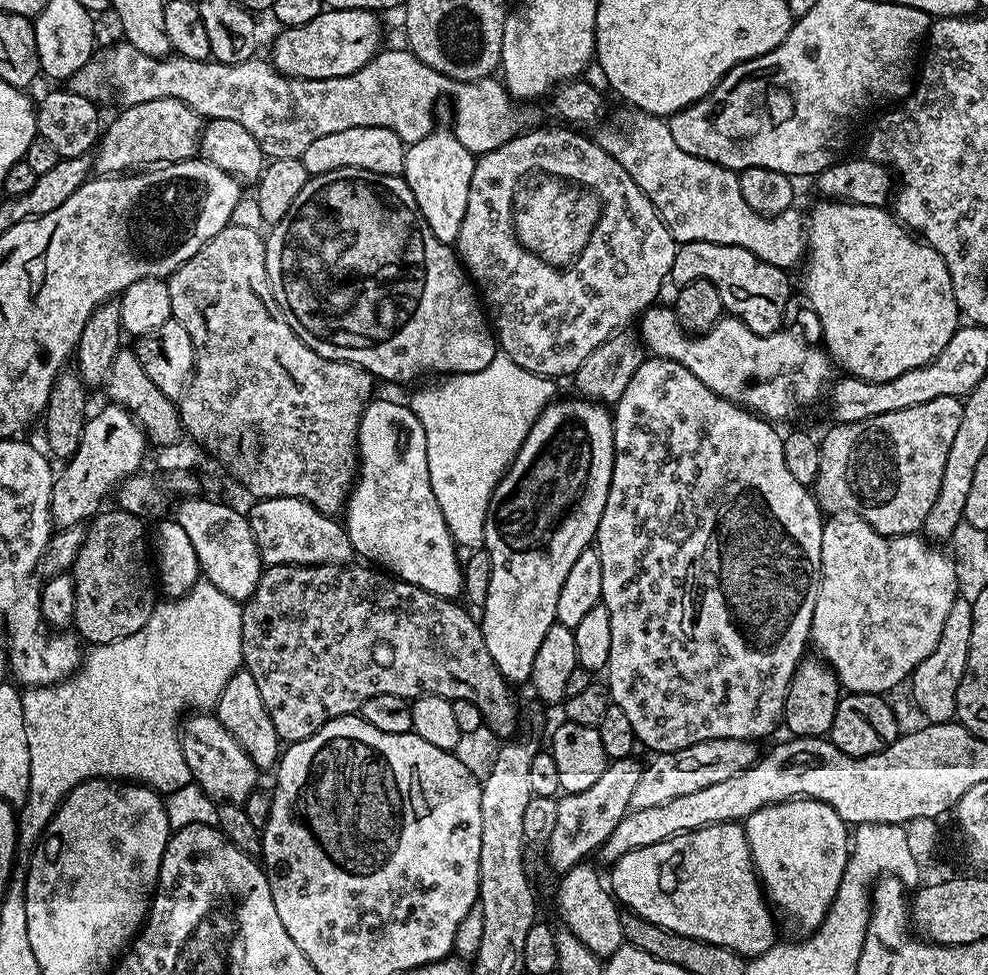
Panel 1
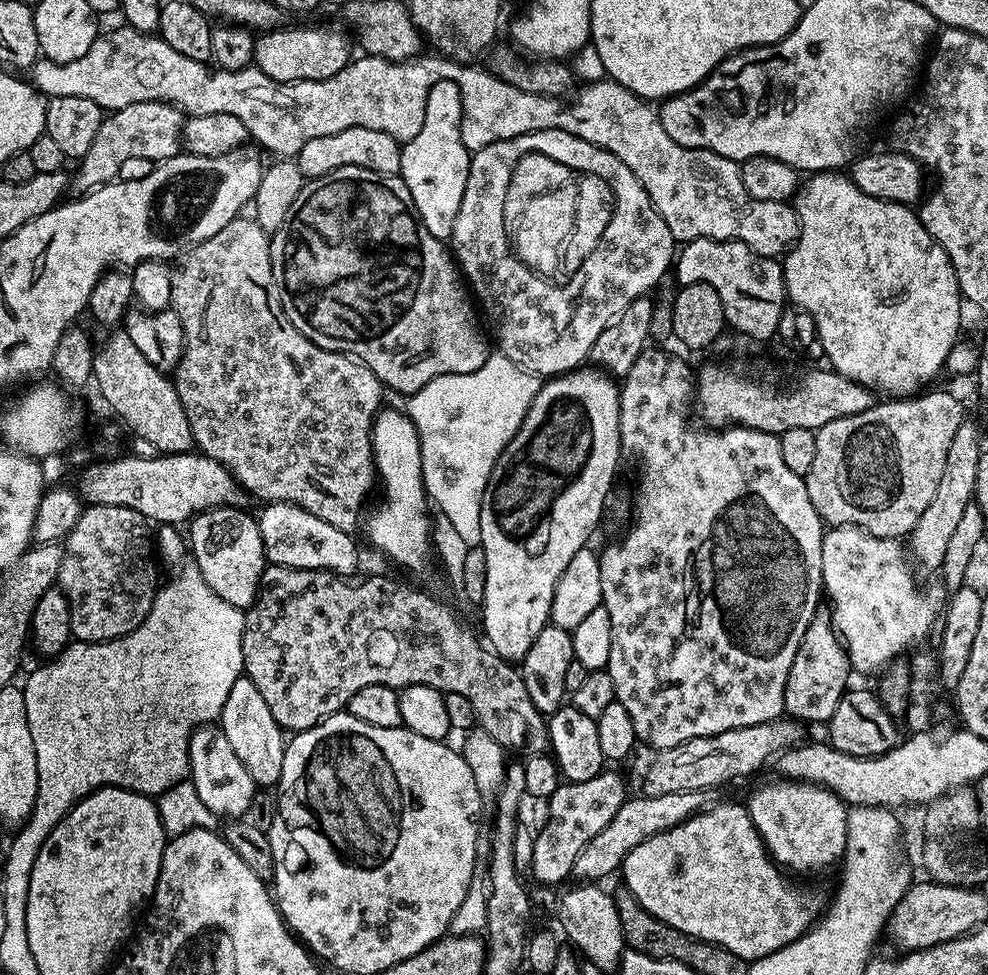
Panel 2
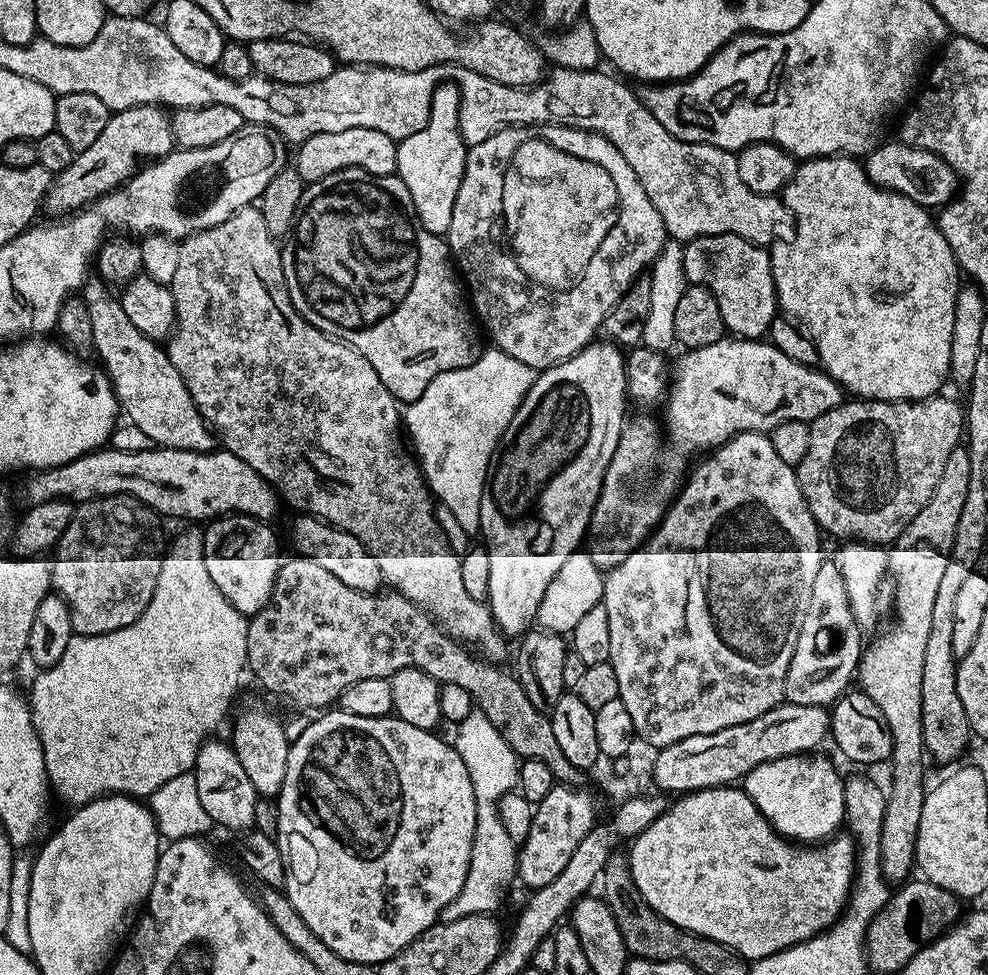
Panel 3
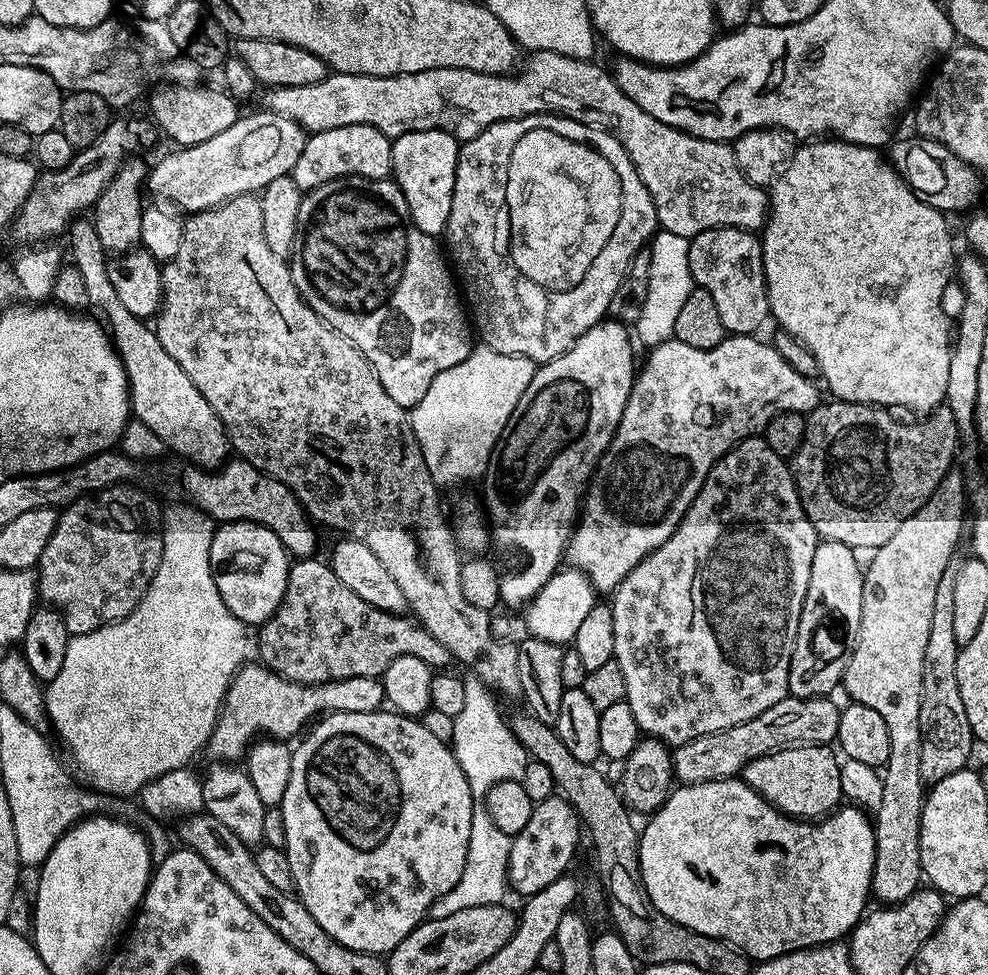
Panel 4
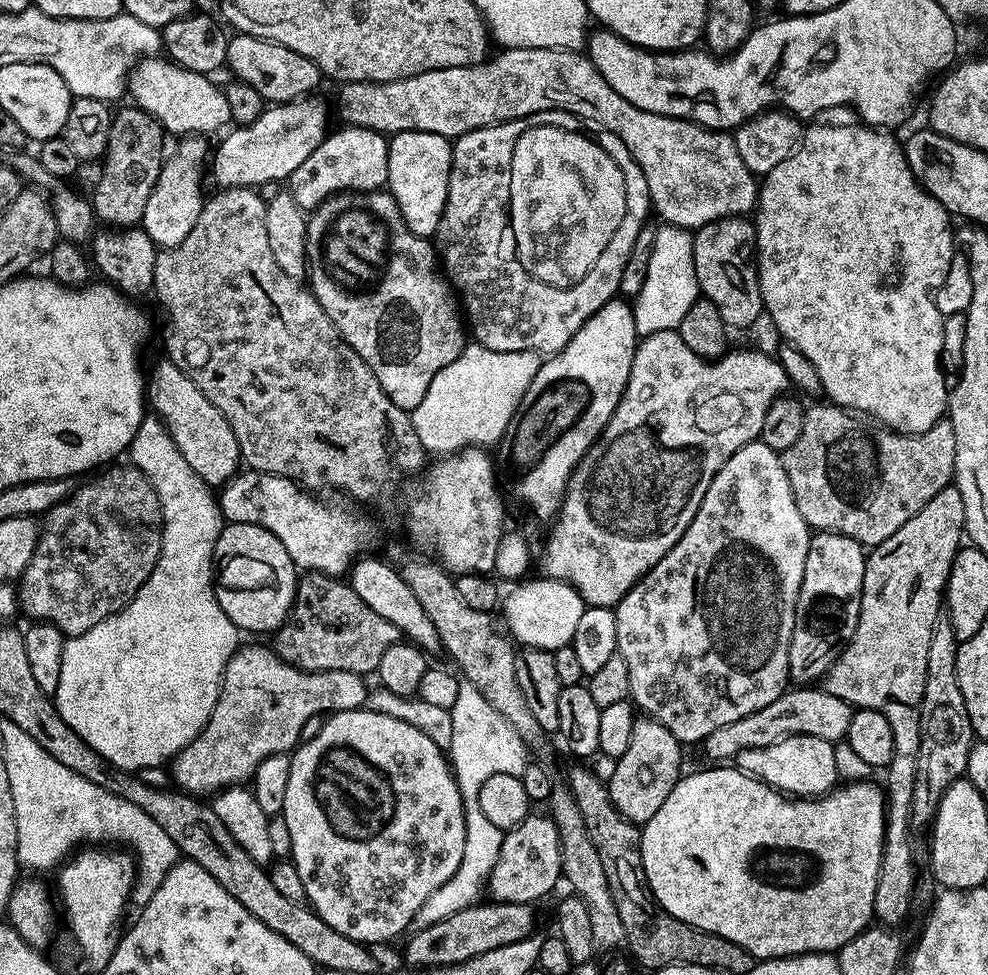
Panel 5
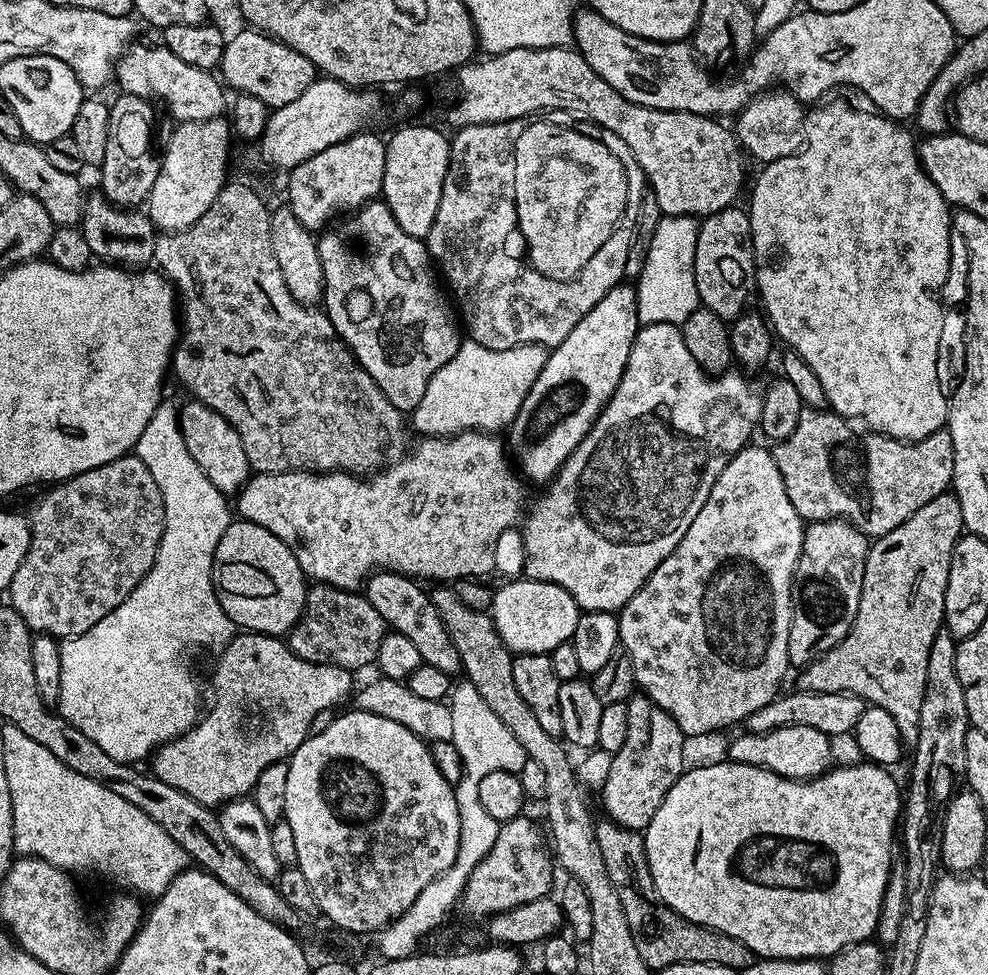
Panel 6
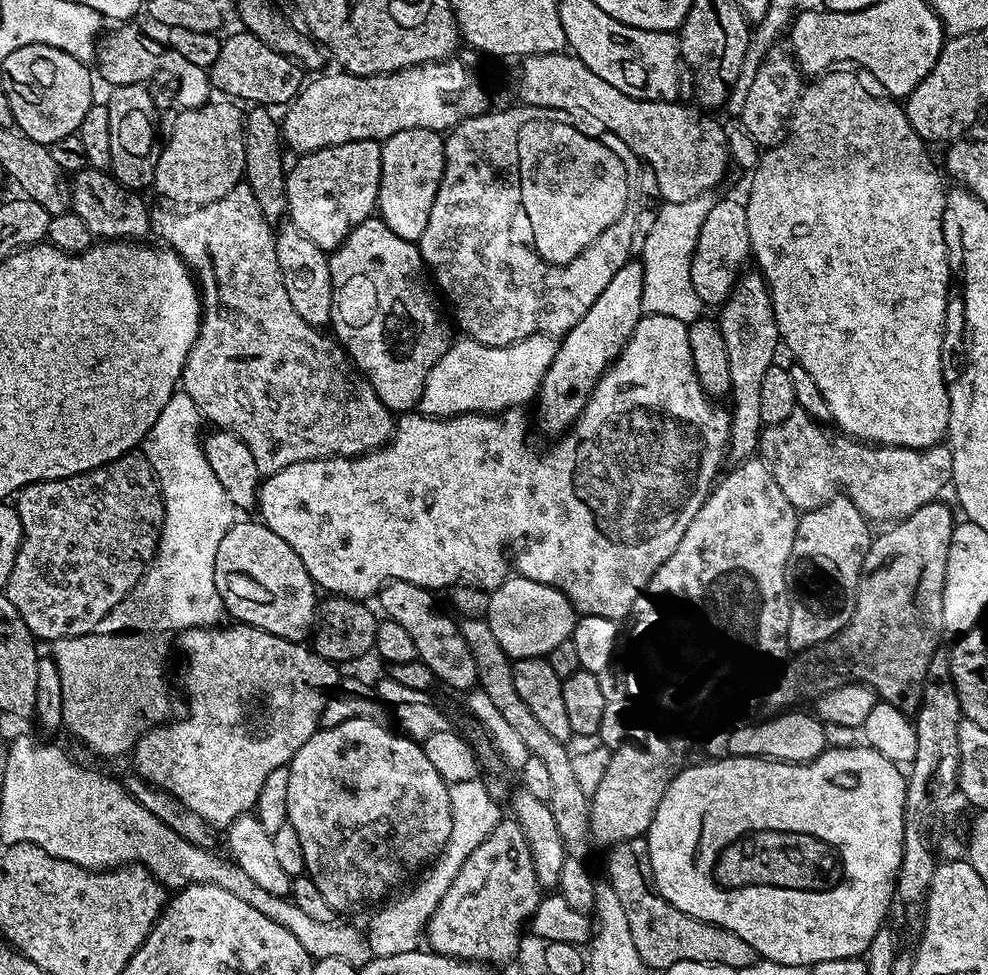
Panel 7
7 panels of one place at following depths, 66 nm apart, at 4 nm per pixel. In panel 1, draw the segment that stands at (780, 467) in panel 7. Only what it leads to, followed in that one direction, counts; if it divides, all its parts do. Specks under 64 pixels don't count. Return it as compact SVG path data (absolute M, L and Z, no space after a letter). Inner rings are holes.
M947 396L934 398L934 402L922 402L922 406L862 418L862 422L833 423L832 429L820 440L821 462L814 485L816 503L828 514L854 514L883 536L919 533L926 522L926 514L930 514L930 506L934 506L934 498L938 498L942 470L946 470L946 457L954 443L958 422L962 422L963 409L963 403L957 397Z

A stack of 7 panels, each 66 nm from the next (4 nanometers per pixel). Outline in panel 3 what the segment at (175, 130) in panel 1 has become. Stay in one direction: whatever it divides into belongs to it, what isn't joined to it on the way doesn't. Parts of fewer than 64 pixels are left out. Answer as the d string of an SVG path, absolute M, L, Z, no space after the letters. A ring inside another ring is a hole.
M143 104L112 112L98 139L86 146L86 150L75 153L66 170L53 175L52 184L44 196L43 211L48 211L52 218L67 218L94 203L99 196L121 187L141 162L155 162L167 156L173 148L172 121L163 107Z

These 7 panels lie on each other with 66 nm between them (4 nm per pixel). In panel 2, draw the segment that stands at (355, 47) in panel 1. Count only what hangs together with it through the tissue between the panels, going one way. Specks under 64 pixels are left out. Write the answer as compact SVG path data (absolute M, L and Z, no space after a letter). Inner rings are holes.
M273 27L256 36L254 64L262 70L262 74L266 74L266 78L274 78L274 82L334 78L334 74L338 74L338 70L342 70L350 62L347 31L339 32L336 28L280 27Z

